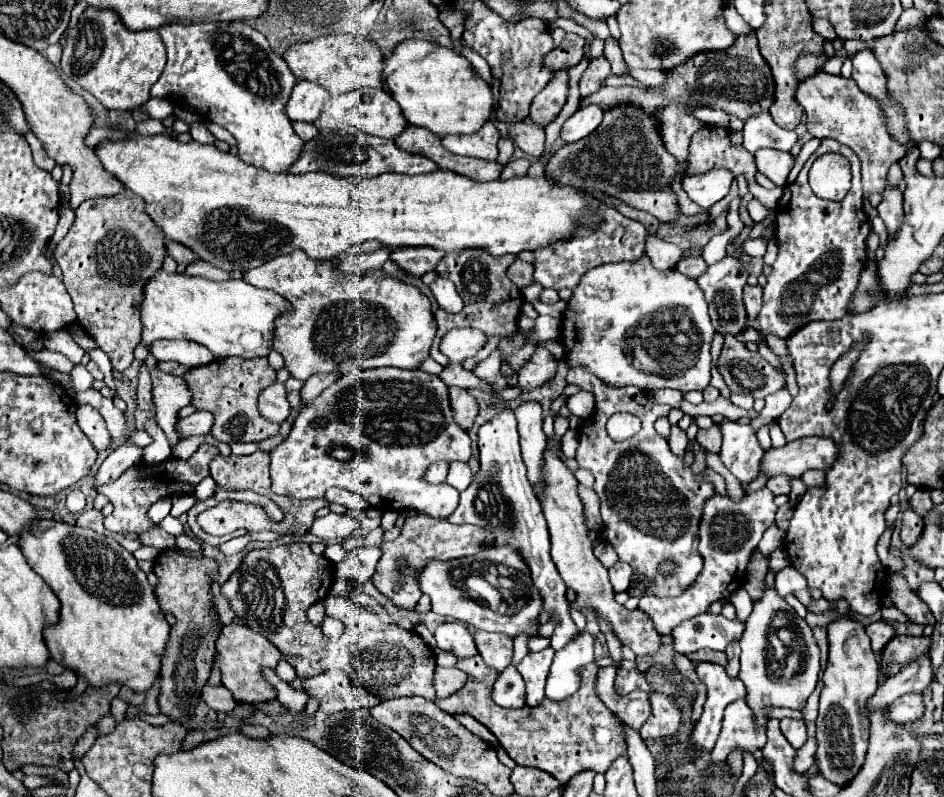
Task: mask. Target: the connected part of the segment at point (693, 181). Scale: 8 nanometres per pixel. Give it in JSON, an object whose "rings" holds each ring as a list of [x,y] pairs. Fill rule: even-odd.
{"rings":[[[715,168],[715,170],[709,170],[705,174],[685,178],[683,190],[689,194],[689,198],[695,204],[709,210],[715,202],[719,202],[721,198],[727,196],[733,178],[735,176],[727,168]]]}

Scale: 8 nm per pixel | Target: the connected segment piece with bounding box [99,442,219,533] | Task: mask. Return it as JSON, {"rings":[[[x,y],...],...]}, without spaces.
{"rings":[[[203,442],[189,460],[171,458],[171,460],[155,464],[155,466],[149,466],[145,462],[139,462],[139,464],[131,466],[131,470],[125,470],[113,484],[107,484],[107,486],[99,488],[101,494],[109,496],[114,508],[111,515],[104,517],[104,526],[115,533],[143,532],[143,530],[151,528],[153,524],[147,518],[147,510],[151,508],[151,504],[155,504],[161,498],[167,498],[167,496],[193,494],[195,486],[203,478],[209,476],[209,462],[215,456],[219,456],[219,448]]]}

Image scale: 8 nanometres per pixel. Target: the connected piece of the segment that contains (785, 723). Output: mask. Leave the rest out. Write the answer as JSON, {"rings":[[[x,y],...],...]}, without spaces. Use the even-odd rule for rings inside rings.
{"rings":[[[783,718],[781,720],[781,732],[787,738],[787,742],[793,748],[801,748],[807,740],[807,730],[803,720],[793,720],[793,718]]]}

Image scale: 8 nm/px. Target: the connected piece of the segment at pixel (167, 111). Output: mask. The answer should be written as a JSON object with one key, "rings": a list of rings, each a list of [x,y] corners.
{"rings":[[[151,98],[147,104],[141,106],[151,118],[167,118],[173,114],[173,102],[171,100],[159,100],[159,98]]]}

